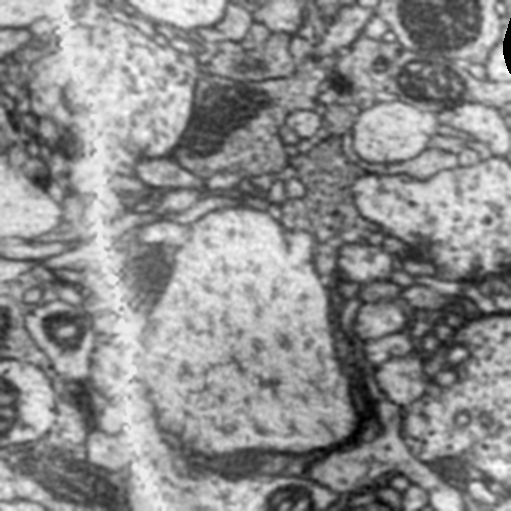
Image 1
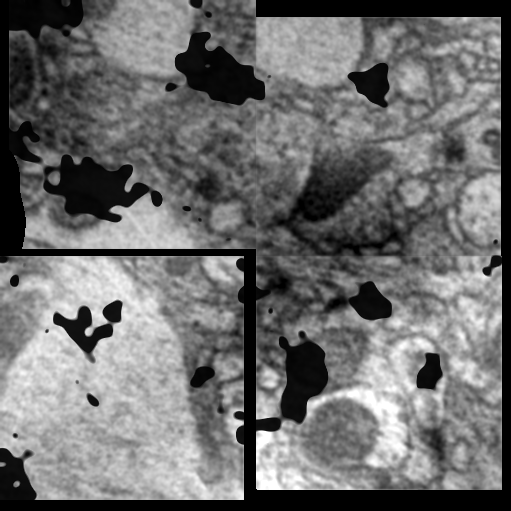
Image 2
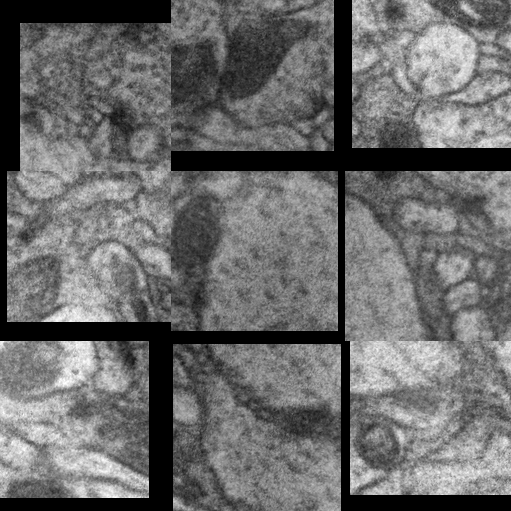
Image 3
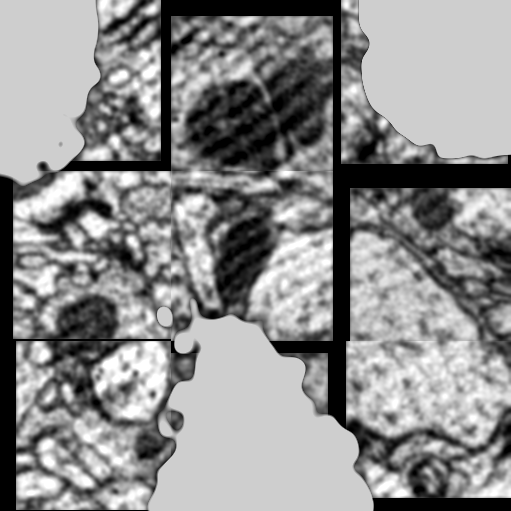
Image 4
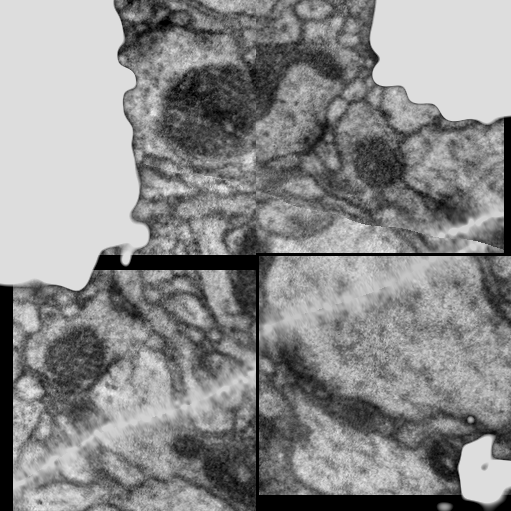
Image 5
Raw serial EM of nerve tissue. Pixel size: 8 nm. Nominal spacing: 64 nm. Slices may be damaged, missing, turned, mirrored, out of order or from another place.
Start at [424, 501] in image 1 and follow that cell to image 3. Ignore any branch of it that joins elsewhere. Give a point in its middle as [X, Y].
[502, 447]

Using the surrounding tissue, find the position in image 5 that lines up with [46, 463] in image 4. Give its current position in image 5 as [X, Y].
[71, 477]

